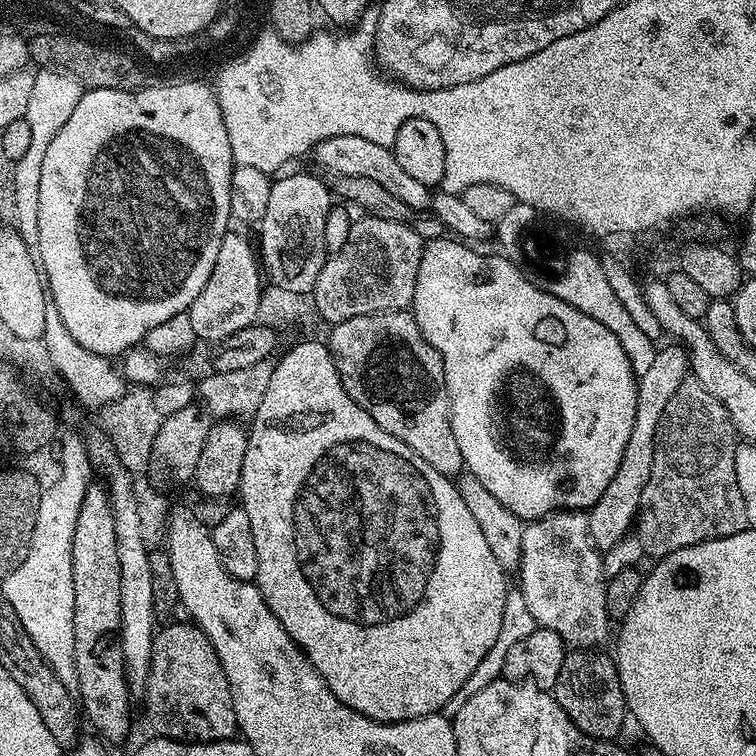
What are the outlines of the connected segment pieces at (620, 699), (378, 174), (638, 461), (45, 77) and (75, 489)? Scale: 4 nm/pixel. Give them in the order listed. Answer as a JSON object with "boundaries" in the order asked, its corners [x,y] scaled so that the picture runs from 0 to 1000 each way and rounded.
{"boundaries":[[[[758,858],[745,873],[738,889],[738,901],[730,911],[731,921],[750,942],[750,947],[767,966],[788,979],[808,980],[829,954],[827,918],[823,917],[813,874],[798,861],[787,858]]],[[[468,177],[438,180],[421,188],[410,201],[431,226],[439,228],[440,234],[462,233],[463,235],[491,235],[500,241],[512,254],[521,257],[530,267],[537,267],[546,278],[565,276],[569,270],[569,251],[558,241],[542,235],[532,220],[526,220],[526,209],[517,196],[500,193],[500,188],[484,188],[484,183],[474,183]]],[[[884,452],[880,460],[874,459],[869,464],[865,480],[856,487],[854,495],[844,499],[839,566],[833,569],[833,585],[828,585],[828,595],[823,595],[823,611],[817,611],[817,627],[807,632],[807,643],[796,648],[796,659],[791,659],[784,672],[776,673],[775,677],[780,712],[788,725],[803,728],[837,702],[849,664],[849,648],[854,648],[854,638],[860,638],[860,620],[865,611],[865,579],[870,569],[870,558],[881,542],[881,532],[892,526],[897,511],[907,505],[911,492],[910,462],[893,452]]],[[[53,93],[48,95],[45,103],[45,120],[40,123],[40,140],[34,140],[34,151],[32,157],[40,161],[40,179],[45,181],[41,185],[38,196],[30,209],[19,213],[21,222],[16,228],[16,286],[21,290],[19,304],[34,320],[34,325],[44,331],[52,329],[50,320],[50,245],[56,237],[56,214],[61,205],[61,198],[66,193],[66,183],[71,183],[71,177],[77,177],[77,172],[82,172],[82,167],[87,167],[87,161],[93,156],[93,151],[98,151],[98,140],[103,140],[108,126],[108,112],[99,101],[83,93]]],[[[90,577],[90,593],[85,595],[83,635],[74,644],[62,649],[57,667],[53,668],[52,692],[45,693],[42,724],[37,726],[34,738],[24,754],[4,763],[3,786],[8,796],[24,802],[26,828],[32,837],[42,845],[45,854],[61,865],[63,878],[78,889],[81,896],[95,897],[101,893],[101,866],[98,865],[98,701],[103,696],[103,685],[108,675],[108,664],[114,659],[114,648],[123,634],[124,620],[116,603],[101,603],[101,581]]]]}

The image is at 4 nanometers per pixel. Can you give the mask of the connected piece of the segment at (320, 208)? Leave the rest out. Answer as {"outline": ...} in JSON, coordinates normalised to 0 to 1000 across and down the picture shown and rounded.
{"outline":[[[407,228],[374,233],[360,238],[357,269],[341,298],[341,339],[361,377],[376,384],[411,386],[431,343],[429,317],[434,321],[435,335],[452,331],[468,294],[460,286],[459,274],[439,275],[440,255],[421,234]]]}

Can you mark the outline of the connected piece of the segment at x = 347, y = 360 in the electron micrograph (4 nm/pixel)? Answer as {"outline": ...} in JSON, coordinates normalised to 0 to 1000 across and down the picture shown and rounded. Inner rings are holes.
{"outline":[[[544,411],[496,413],[438,430],[431,454],[452,511],[505,569],[537,585],[579,627],[603,632],[615,623],[606,579],[601,579],[593,512],[585,474],[563,452]]]}

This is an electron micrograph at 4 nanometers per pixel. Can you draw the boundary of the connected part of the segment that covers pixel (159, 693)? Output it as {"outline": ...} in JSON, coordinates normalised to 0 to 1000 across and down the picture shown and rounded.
{"outline":[[[258,824],[222,825],[205,837],[190,937],[208,975],[242,979],[245,984],[276,984],[313,972],[310,929],[288,865]]]}

